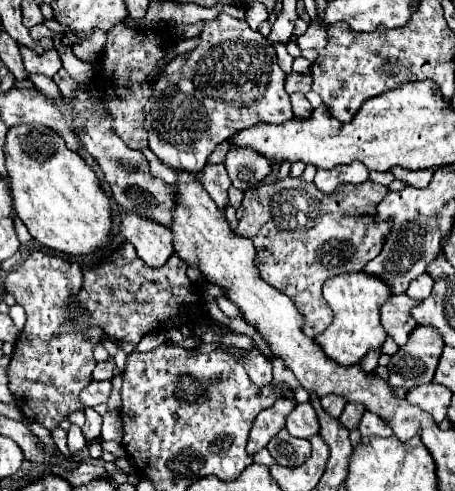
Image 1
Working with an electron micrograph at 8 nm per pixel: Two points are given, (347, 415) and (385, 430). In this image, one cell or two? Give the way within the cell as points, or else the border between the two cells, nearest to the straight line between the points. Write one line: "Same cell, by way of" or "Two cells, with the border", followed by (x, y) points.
Two cells, with the border (357, 428), (366, 410)

